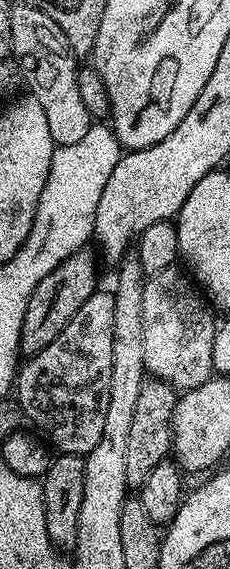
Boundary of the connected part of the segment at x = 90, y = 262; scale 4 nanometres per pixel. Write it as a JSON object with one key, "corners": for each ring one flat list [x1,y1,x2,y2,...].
{"corners":[[86,246,55,266,55,270,51,270,51,274,47,274,47,278,35,286,35,294,31,294,31,302,27,302,27,314,23,314,21,327,20,351,26,357,36,356,39,350,51,346,51,342,59,338,63,326,67,326,67,322,79,314,79,306,83,306,83,302,87,302,87,298,98,291,97,264,99,260,94,249]]}

